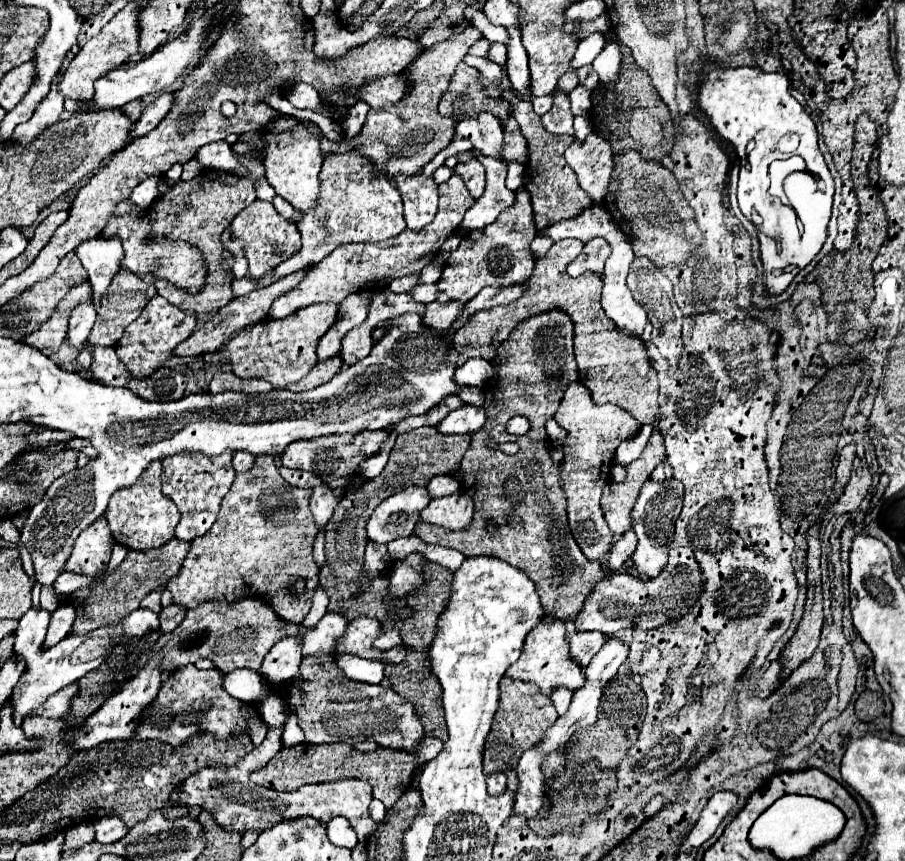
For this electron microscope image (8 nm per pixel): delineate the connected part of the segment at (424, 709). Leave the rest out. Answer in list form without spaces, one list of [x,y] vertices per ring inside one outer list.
[[[414,650],[408,652],[406,656],[408,658],[400,664],[386,664],[386,670],[388,670],[386,676],[392,682],[392,690],[414,704],[418,718],[424,722],[426,736],[438,736],[438,738],[448,736],[446,722],[444,722],[444,708],[442,708],[442,686],[440,686],[436,674],[432,674],[428,658],[422,652],[414,652]]]

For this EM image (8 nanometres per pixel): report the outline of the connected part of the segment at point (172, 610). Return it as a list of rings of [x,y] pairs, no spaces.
[[[174,604],[162,608],[162,612],[160,612],[160,630],[162,632],[172,632],[180,624],[184,614],[186,614],[186,608],[180,608],[180,606],[174,606]]]

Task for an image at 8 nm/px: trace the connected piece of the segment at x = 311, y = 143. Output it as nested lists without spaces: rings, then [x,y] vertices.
[[[288,118],[276,120],[274,124],[262,130],[264,134],[264,166],[266,166],[266,180],[282,196],[286,202],[294,206],[298,214],[308,214],[308,210],[316,208],[318,194],[320,194],[320,168],[322,168],[322,154],[320,142],[314,134],[308,134],[304,122]]]

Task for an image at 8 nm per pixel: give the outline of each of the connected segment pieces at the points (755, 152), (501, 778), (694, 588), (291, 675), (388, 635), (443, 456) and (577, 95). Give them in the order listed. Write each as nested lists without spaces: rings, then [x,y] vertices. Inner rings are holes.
[[[712,62],[704,68],[704,80],[700,84],[698,104],[700,110],[706,112],[712,120],[716,132],[730,140],[740,158],[740,182],[738,182],[738,204],[742,214],[756,226],[760,256],[764,264],[764,280],[770,294],[780,294],[792,282],[792,278],[818,254],[826,238],[804,238],[798,228],[798,216],[794,208],[776,200],[776,196],[768,194],[770,178],[768,166],[770,160],[790,158],[798,154],[806,160],[806,170],[824,184],[830,186],[830,212],[832,212],[832,194],[834,180],[830,170],[818,150],[818,134],[812,118],[800,106],[796,98],[792,98],[788,88],[788,78],[782,72],[762,72],[758,68],[722,68]],[[794,134],[798,138],[794,138]],[[752,146],[752,150],[750,150]],[[778,146],[796,146],[792,152],[780,152]]]
[[[494,772],[488,776],[488,794],[500,796],[506,792],[506,774],[504,772]]]
[[[672,548],[668,564],[656,578],[640,578],[630,572],[616,572],[610,580],[600,582],[588,596],[582,612],[576,618],[578,630],[598,630],[602,634],[616,634],[622,628],[652,630],[664,622],[682,618],[702,594],[704,576],[690,548]]]
[[[296,638],[280,640],[272,646],[272,650],[264,656],[260,666],[260,676],[268,680],[268,684],[288,682],[300,676],[300,642]]]
[[[392,624],[390,628],[384,628],[384,626],[382,626],[382,634],[376,638],[374,646],[376,646],[376,650],[380,650],[380,652],[392,650],[392,648],[396,648],[396,646],[402,646],[402,638],[400,638],[398,626],[396,626],[396,624]]]
[[[416,428],[404,434],[398,434],[396,444],[390,452],[390,460],[380,476],[368,480],[360,492],[354,492],[350,496],[344,496],[332,518],[326,524],[326,564],[320,570],[320,584],[324,586],[326,594],[330,596],[328,610],[344,610],[350,620],[356,620],[360,616],[370,616],[378,620],[386,618],[386,606],[384,596],[388,588],[388,576],[390,570],[382,574],[382,582],[374,582],[368,592],[360,594],[358,598],[352,598],[352,586],[358,582],[358,576],[362,572],[362,560],[364,560],[364,546],[368,542],[366,538],[366,520],[370,518],[372,510],[386,500],[390,494],[396,494],[408,486],[428,486],[428,482],[438,474],[454,474],[462,462],[464,452],[470,446],[470,436],[454,436],[454,434],[440,434],[434,428]]]
[[[576,86],[572,92],[570,92],[570,108],[572,108],[572,114],[588,114],[590,108],[592,108],[592,98],[590,98],[590,92],[584,88],[584,86]]]

